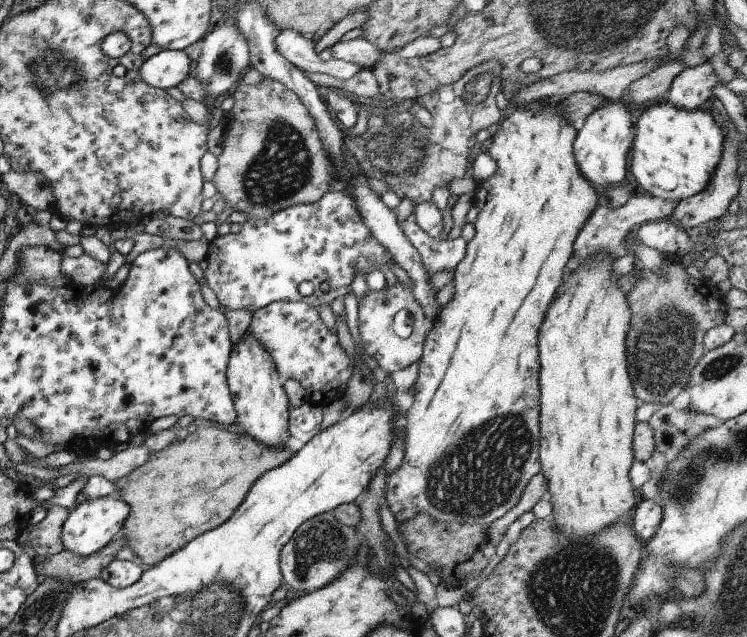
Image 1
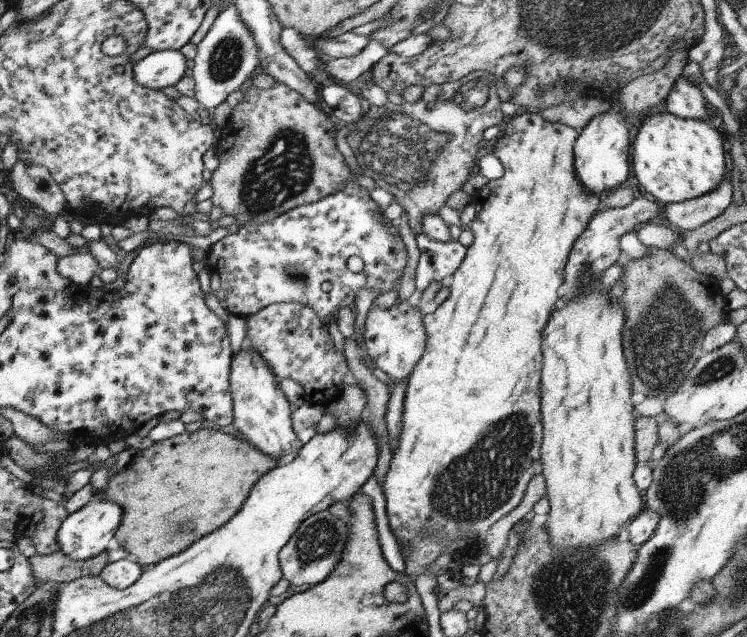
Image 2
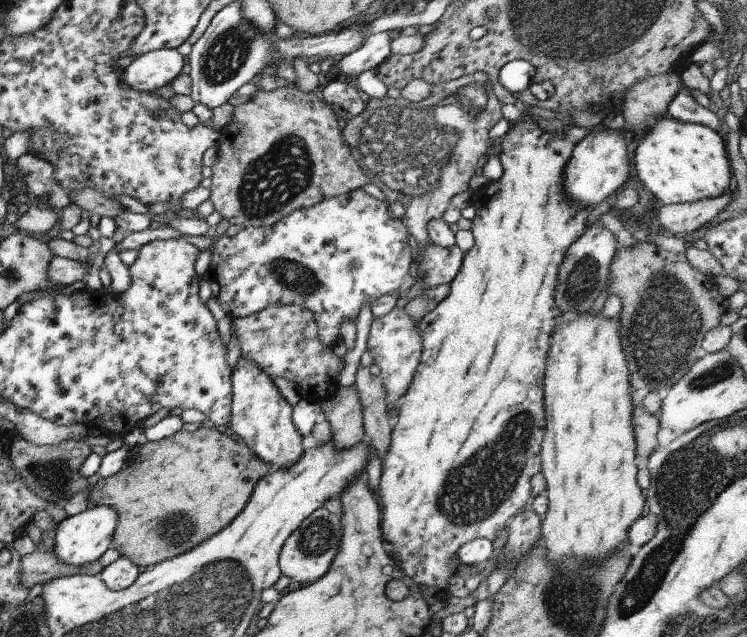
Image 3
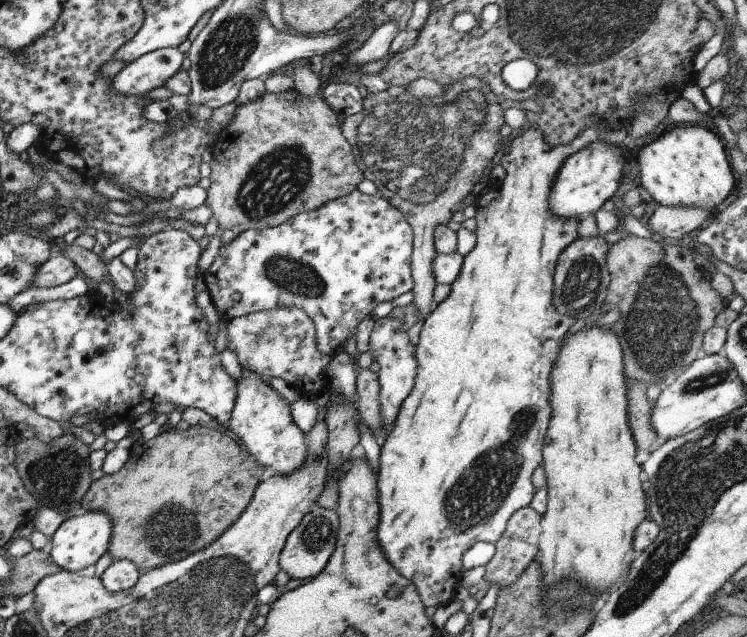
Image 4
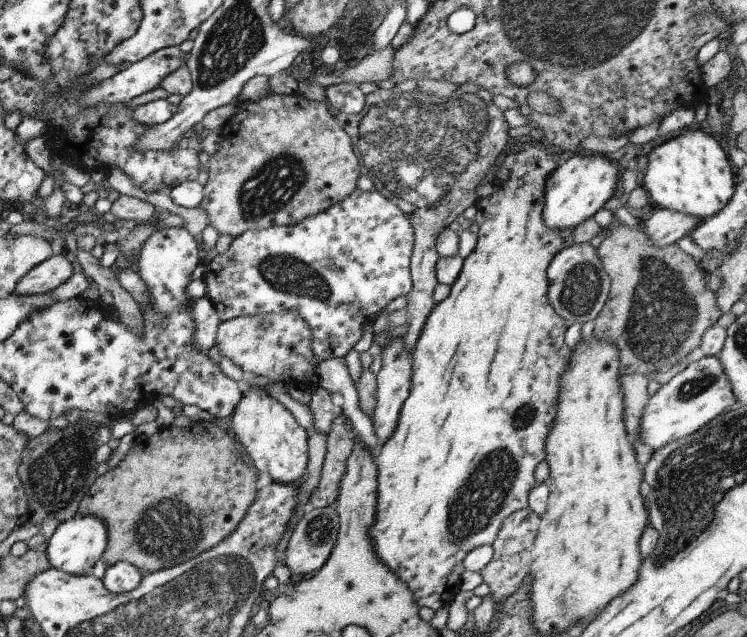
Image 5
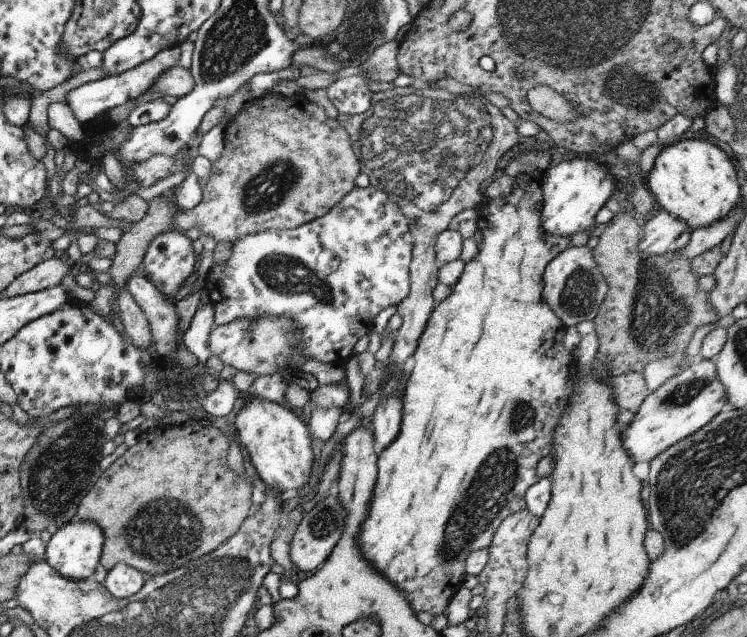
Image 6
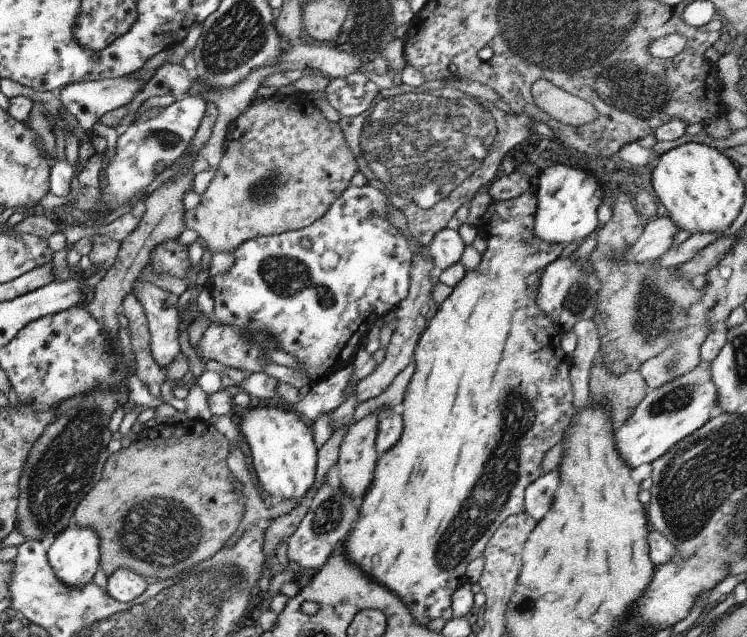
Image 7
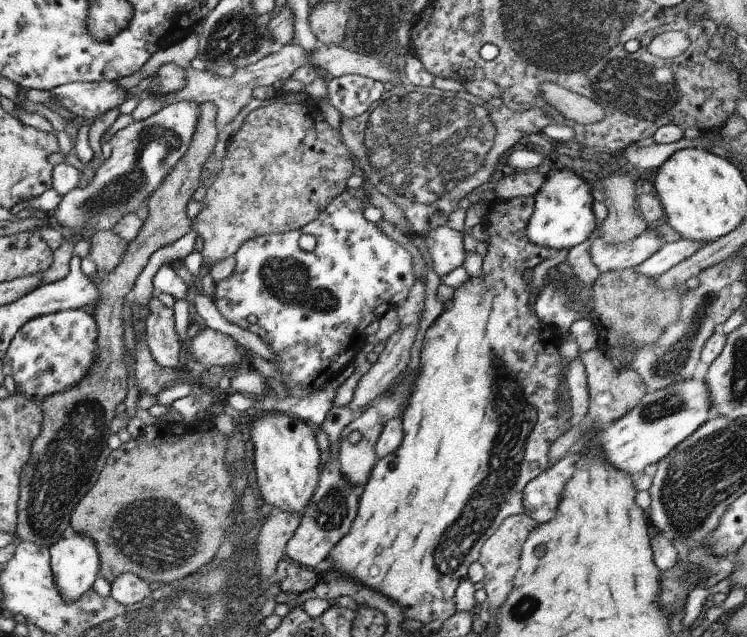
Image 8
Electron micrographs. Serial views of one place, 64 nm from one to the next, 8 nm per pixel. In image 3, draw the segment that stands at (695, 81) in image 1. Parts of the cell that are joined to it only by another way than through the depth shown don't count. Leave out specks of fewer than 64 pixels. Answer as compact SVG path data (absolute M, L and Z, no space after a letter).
M681 87L675 93L675 96L672 96L671 102L666 105L665 117L671 117L672 119L686 123L697 123L708 126L714 131L719 132L721 137L725 139L725 134L728 130L725 128L723 121L716 117L714 109L706 109L699 105L691 97L687 87Z

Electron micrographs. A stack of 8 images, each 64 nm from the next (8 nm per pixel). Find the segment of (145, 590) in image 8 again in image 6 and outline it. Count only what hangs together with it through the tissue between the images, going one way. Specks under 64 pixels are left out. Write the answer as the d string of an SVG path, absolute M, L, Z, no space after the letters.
M117 563L106 572L102 583L113 597L122 599L135 594L142 587L145 578L131 566Z

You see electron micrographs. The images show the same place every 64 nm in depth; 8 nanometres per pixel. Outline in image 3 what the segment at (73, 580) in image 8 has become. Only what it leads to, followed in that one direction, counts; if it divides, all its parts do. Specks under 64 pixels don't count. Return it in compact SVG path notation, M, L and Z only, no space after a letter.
M91 505L85 510L65 517L54 530L54 555L67 565L81 566L98 560L109 548L117 522L117 512L107 505Z

